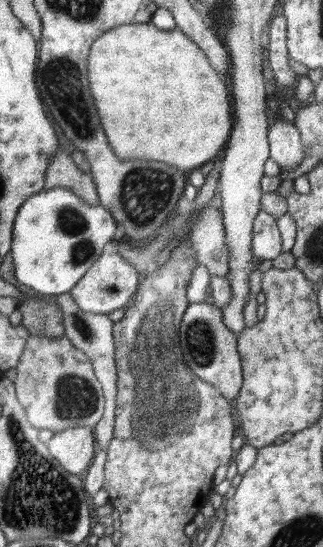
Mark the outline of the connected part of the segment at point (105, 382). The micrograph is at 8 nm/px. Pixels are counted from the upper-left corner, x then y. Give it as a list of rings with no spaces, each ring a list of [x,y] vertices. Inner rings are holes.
[[[70,293],[60,294],[55,297],[55,303],[59,305],[59,309],[63,312],[63,323],[65,328],[64,335],[77,348],[87,354],[91,360],[94,374],[101,382],[102,391],[104,392],[104,414],[94,427],[94,437],[97,448],[106,450],[109,446],[114,432],[114,419],[116,410],[116,395],[117,395],[117,370],[114,360],[115,342],[113,337],[114,321],[104,313],[87,313],[75,304]]]

